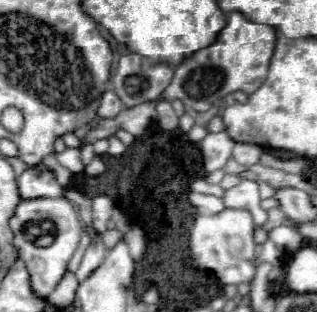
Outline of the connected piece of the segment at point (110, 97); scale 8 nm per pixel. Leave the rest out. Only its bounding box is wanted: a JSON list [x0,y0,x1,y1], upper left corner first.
[98,90,124,118]

